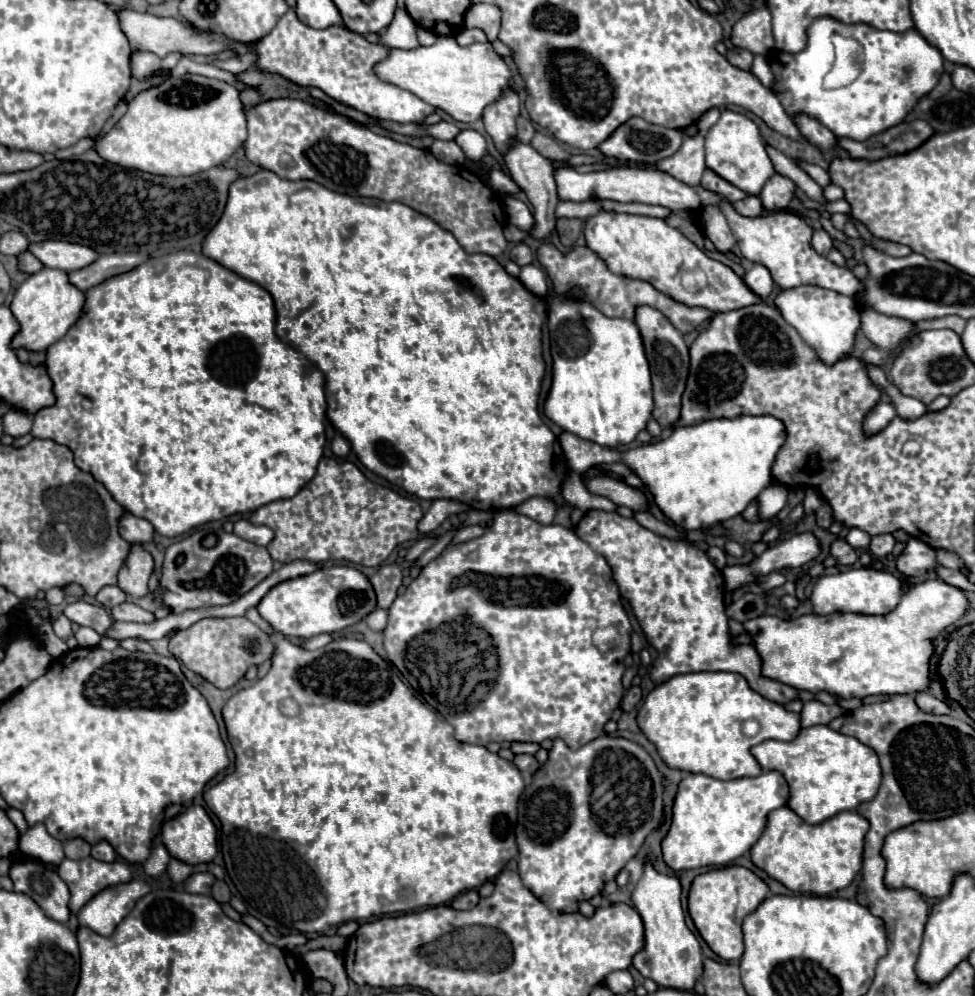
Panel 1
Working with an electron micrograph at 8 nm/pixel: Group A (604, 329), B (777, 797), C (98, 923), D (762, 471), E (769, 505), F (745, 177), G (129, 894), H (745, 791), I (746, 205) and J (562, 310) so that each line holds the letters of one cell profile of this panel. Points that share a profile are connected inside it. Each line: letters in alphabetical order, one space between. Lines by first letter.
A J
B H
C G
D
E
F
I

